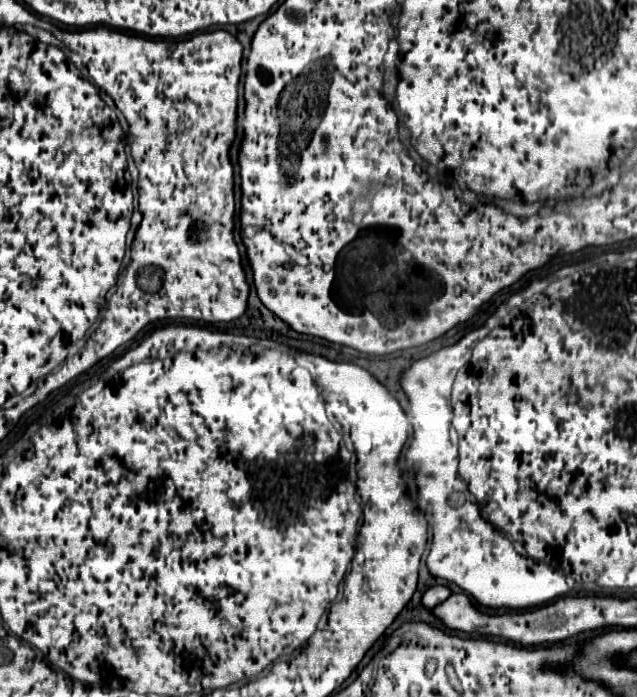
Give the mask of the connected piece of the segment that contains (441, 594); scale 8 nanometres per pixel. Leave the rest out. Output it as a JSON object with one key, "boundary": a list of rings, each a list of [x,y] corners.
{"boundary":[[[433,586],[433,588],[429,588],[425,594],[423,594],[423,598],[421,598],[421,602],[423,602],[423,606],[425,608],[435,608],[437,604],[441,604],[443,600],[447,600],[451,596],[451,590],[447,588],[447,586]]]}

